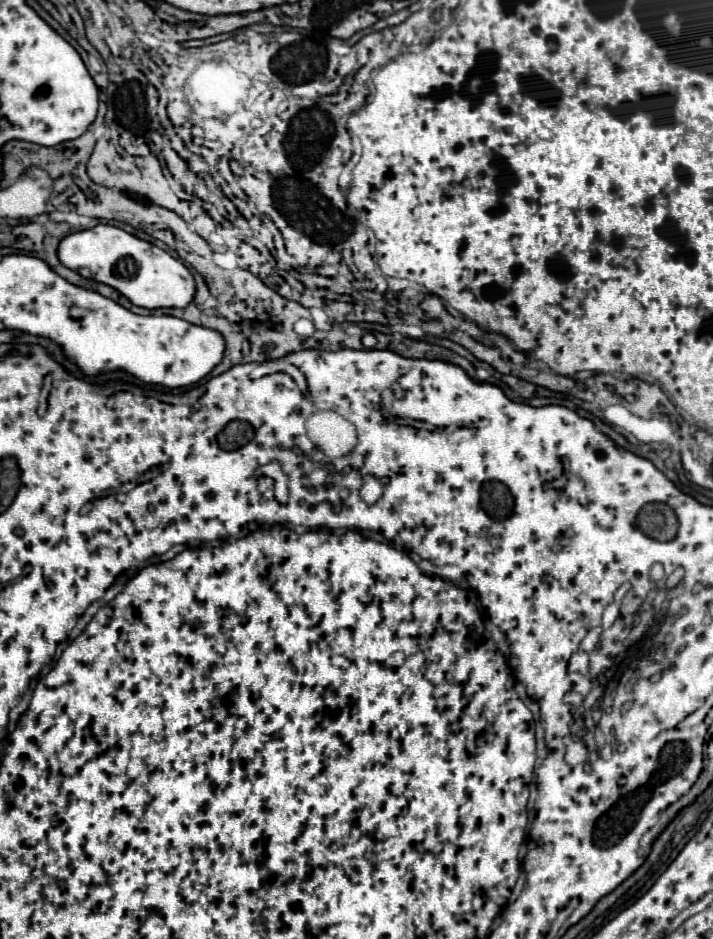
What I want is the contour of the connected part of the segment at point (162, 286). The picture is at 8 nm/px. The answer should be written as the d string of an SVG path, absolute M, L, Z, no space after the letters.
M99 224L95 228L73 232L73 234L65 236L59 242L59 260L63 266L79 272L81 276L103 282L103 284L119 290L133 304L149 308L149 310L153 310L153 308L185 308L187 304L191 304L193 294L195 294L195 280L193 280L191 272L177 258L167 254L163 248L157 248L145 240L139 240L137 236L125 232L117 226Z

